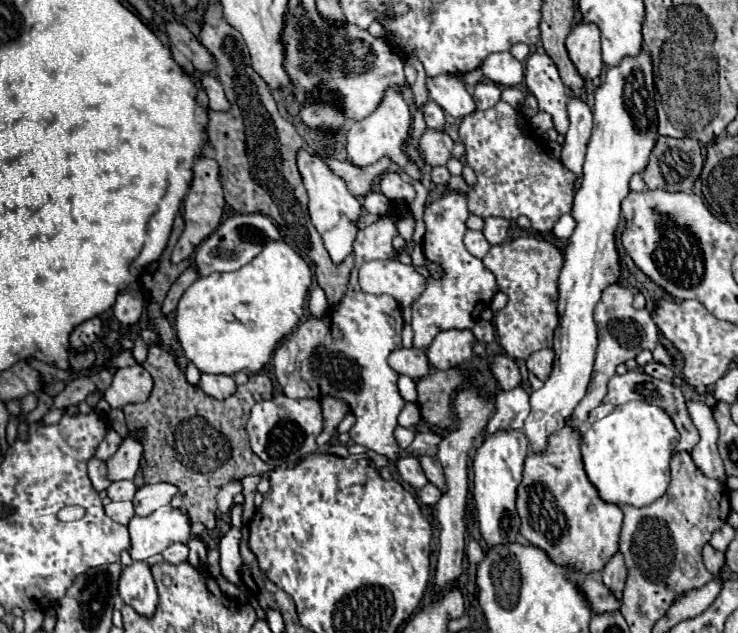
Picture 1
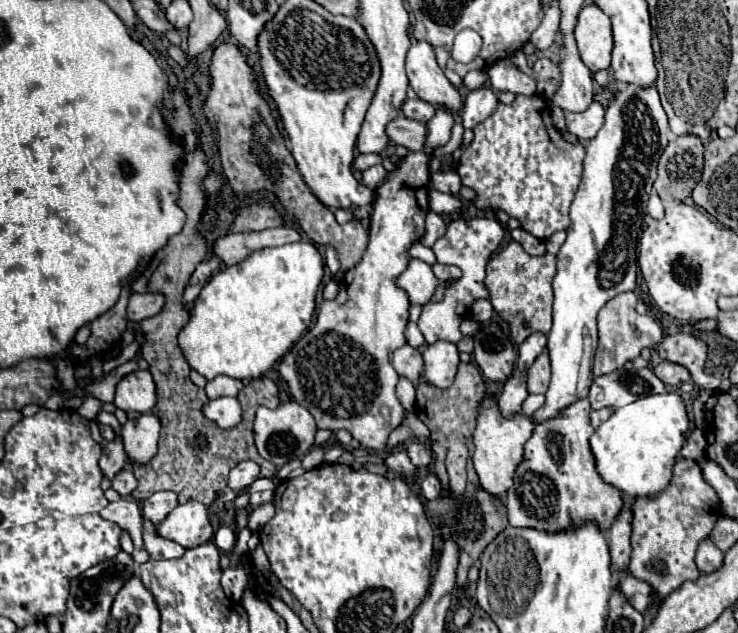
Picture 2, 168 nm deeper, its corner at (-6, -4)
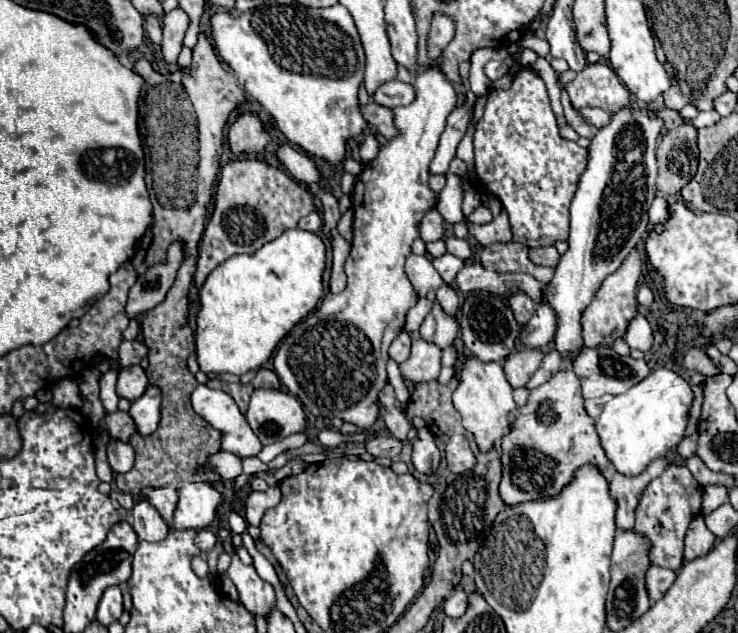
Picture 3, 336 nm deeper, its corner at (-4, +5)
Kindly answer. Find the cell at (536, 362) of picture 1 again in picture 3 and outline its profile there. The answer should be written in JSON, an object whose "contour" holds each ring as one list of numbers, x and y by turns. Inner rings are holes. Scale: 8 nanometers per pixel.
{"contour":[[534,348,534,350,520,350,514,352,506,358,504,362,504,372,512,388,526,386,526,382,532,378,532,374,538,370,540,362,544,358,544,352]]}

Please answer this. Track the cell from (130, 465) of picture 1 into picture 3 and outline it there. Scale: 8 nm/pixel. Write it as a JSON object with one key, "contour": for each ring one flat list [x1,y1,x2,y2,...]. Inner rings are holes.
{"contour":[[148,386,144,396,132,402,130,416,136,424,136,432,140,432,140,436,150,436,160,422,160,390]]}

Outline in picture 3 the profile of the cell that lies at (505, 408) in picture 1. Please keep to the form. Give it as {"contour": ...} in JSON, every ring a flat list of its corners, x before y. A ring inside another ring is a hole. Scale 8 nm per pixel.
{"contour":[[548,302,540,304,526,326,520,332,520,344,524,348,544,348,554,340,556,314]]}

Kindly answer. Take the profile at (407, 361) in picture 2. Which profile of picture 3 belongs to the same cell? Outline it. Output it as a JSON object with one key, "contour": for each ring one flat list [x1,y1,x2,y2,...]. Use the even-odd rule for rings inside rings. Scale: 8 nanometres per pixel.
{"contour":[[402,330,402,332,394,338,394,342,390,344,388,354,390,354,392,360,396,360,398,364,402,364,402,362,408,360,408,356,410,356,410,346,412,346,412,340,410,340,408,332]]}

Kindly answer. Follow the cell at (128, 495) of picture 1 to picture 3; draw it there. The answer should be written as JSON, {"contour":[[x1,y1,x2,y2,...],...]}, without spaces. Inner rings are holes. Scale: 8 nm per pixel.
{"contour":[[120,440,108,442,108,464,114,474,124,474,132,470,134,464,134,450,130,444,124,444]]}

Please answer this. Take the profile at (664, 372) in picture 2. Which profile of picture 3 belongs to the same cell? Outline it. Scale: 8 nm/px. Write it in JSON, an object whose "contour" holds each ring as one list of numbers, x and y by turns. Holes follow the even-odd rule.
{"contour":[[690,348,682,354,682,360,680,360,680,366,686,368,686,370,692,370,692,372,700,372,704,376,714,376,718,370,714,368,714,362,698,348]]}

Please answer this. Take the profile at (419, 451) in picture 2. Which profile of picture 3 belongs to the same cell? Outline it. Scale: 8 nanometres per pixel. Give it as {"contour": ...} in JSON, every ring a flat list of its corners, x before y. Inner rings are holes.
{"contour":[[388,384,382,392,380,392,380,406,382,406,382,416,386,422,386,428,390,430,390,434,402,442,408,440,408,432,410,432,410,420,406,418,406,414,396,408,396,396,392,386]]}

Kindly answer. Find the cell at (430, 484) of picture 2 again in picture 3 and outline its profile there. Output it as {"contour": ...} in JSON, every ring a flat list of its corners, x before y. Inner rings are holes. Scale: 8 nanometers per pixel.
{"contour":[[420,440,412,442,414,452,412,452,412,464,420,474,432,474,440,466,440,452,434,444,434,440]]}

